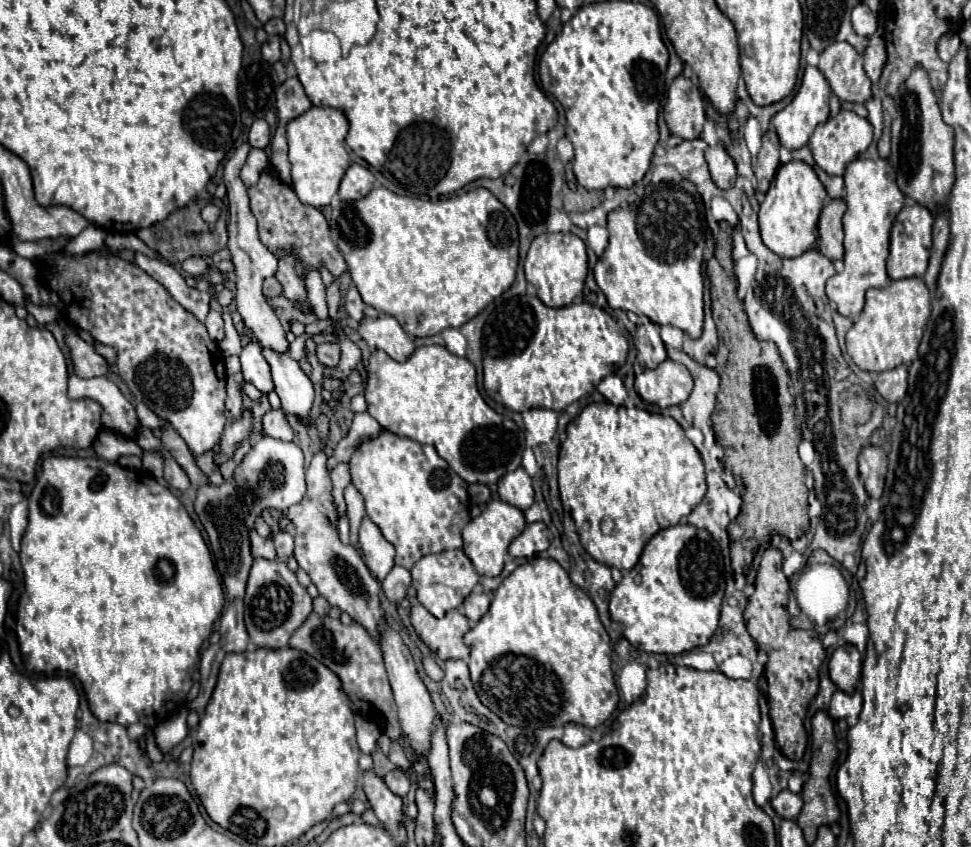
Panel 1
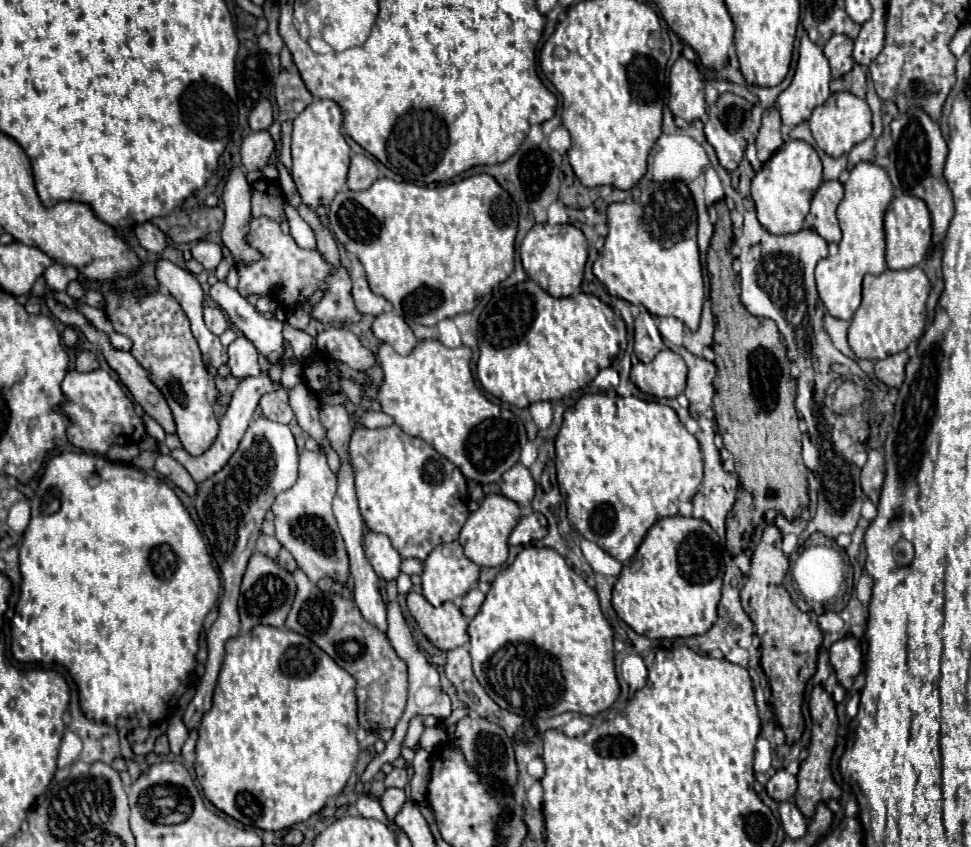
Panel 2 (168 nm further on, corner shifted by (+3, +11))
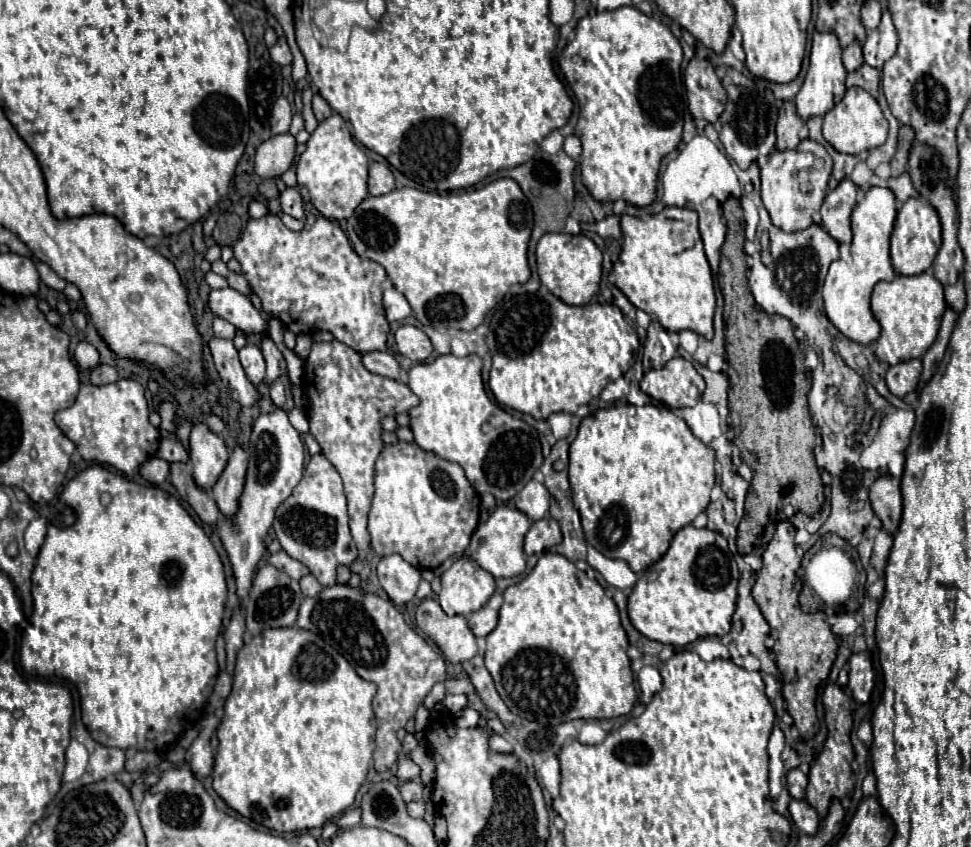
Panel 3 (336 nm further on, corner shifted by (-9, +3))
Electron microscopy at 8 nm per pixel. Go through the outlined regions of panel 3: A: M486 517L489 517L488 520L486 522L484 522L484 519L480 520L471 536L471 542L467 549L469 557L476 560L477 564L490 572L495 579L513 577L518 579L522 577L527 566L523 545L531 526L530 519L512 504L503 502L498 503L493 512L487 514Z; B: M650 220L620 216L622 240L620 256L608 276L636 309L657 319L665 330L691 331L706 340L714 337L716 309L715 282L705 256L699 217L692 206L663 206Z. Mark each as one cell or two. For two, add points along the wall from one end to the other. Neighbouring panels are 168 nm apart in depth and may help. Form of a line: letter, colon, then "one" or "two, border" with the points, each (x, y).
A: one
B: one

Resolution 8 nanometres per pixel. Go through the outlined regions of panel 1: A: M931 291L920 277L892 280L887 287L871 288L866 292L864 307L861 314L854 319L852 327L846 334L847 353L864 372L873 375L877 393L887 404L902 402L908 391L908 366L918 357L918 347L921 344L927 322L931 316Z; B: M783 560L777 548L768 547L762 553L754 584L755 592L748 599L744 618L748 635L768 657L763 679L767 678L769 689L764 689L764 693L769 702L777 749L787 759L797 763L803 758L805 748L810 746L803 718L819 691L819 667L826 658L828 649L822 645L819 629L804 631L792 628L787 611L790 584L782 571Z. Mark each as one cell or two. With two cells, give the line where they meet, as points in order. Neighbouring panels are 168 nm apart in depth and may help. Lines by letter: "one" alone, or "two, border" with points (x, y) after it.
A: two, border (907, 366), (901, 364), (879, 371), (874, 376)
B: one

